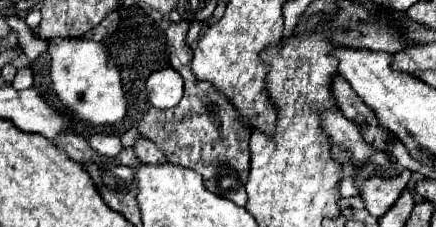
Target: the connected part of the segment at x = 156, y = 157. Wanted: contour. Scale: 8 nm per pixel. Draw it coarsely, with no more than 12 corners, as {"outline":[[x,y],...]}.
{"outline":[[148,139],[134,145],[142,163],[162,165],[166,155]]}

